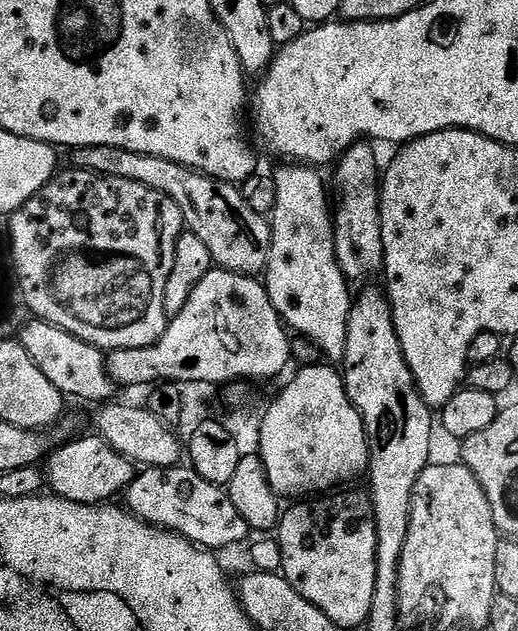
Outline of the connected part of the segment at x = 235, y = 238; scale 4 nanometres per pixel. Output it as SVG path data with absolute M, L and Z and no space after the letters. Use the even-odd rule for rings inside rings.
M84 146L75 154L78 154L73 162L75 167L132 180L171 198L176 208L180 208L185 229L200 236L215 267L237 274L265 275L270 251L270 224L267 215L250 207L249 200L238 191L241 189L235 183L209 178L199 170L164 160L160 156L137 154L115 146Z

